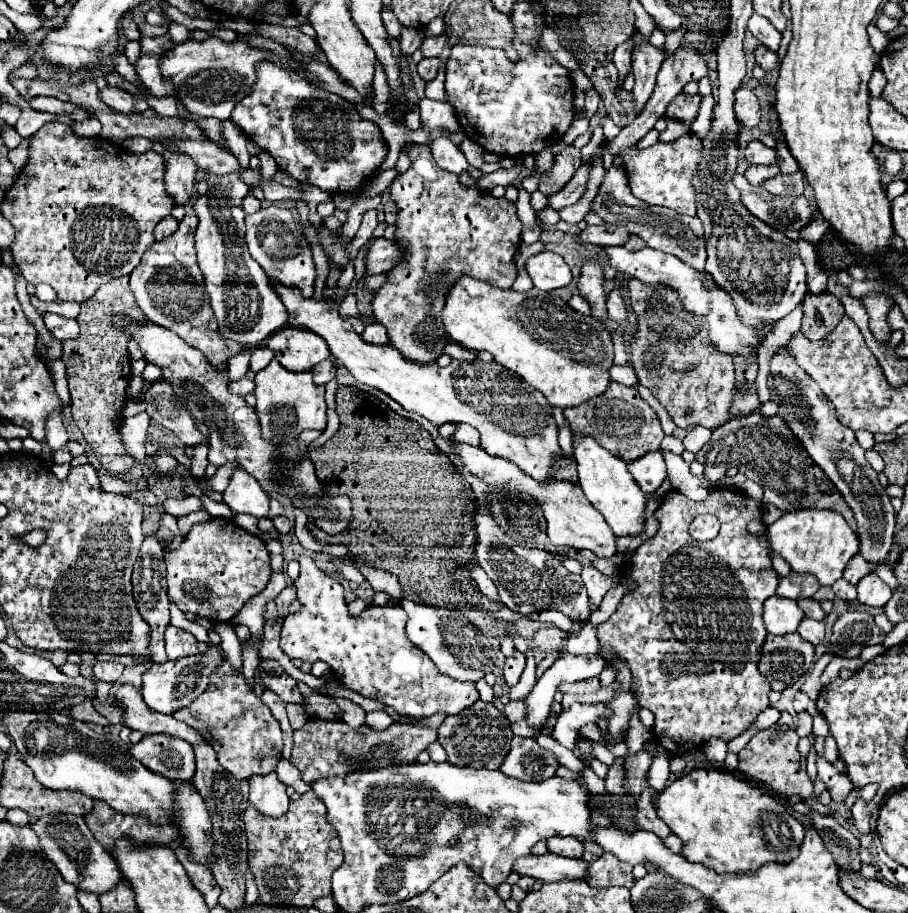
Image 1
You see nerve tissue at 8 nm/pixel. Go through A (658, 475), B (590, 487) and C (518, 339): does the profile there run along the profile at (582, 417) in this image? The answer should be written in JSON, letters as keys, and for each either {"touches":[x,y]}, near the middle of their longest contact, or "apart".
{"A":{"touches":[642,456]},"B":{"touches":[602,446]},"C":{"touches":[589,398]}}

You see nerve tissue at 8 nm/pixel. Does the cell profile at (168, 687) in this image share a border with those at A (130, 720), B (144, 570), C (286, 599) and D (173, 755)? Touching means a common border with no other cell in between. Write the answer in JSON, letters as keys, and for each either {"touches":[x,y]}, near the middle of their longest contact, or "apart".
{"A":{"touches":[149,708]},"B":{"touches":[159,663]},"C":"apart","D":"apart"}

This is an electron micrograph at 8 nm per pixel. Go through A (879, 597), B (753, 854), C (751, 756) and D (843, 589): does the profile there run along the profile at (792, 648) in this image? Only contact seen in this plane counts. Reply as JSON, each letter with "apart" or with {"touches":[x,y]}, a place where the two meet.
{"A":"apart","B":"apart","C":"apart","D":"apart"}

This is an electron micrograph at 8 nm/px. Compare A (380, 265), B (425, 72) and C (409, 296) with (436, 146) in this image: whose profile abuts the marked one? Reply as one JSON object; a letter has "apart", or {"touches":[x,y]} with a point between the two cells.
{"A":"apart","B":"apart","C":{"touches":[438,164]}}

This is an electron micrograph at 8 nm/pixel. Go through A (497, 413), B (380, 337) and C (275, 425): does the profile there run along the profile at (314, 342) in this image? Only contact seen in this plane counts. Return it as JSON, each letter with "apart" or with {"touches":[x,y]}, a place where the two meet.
{"A":{"touches":[316,334]},"B":"apart","C":{"touches":[288,369]}}

